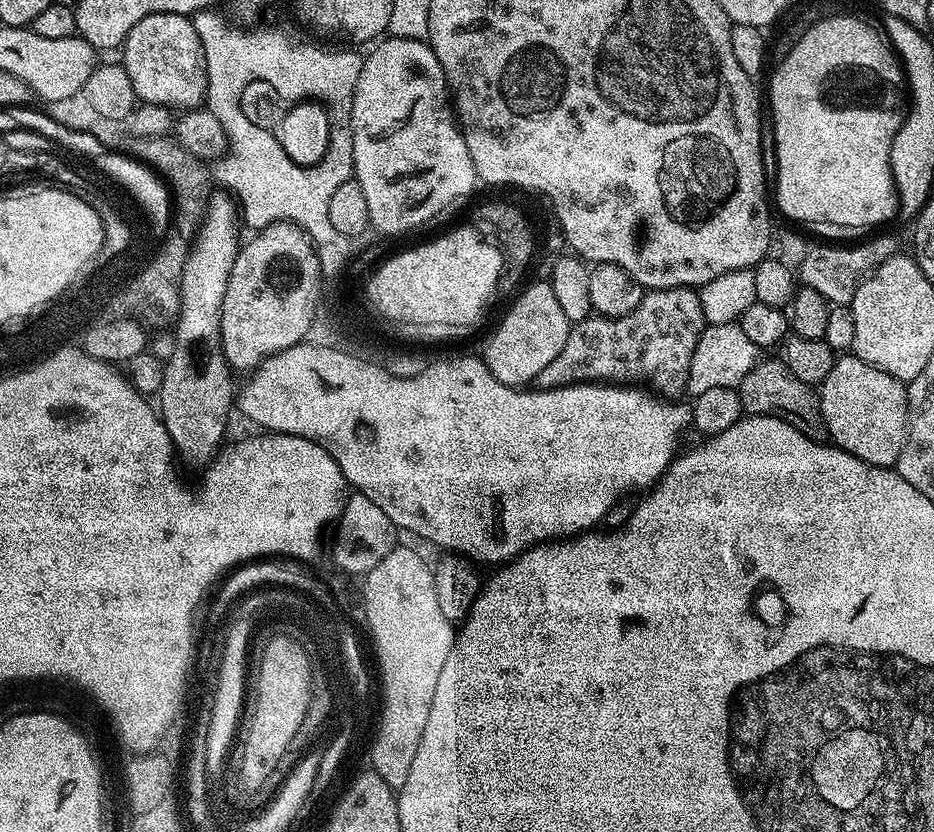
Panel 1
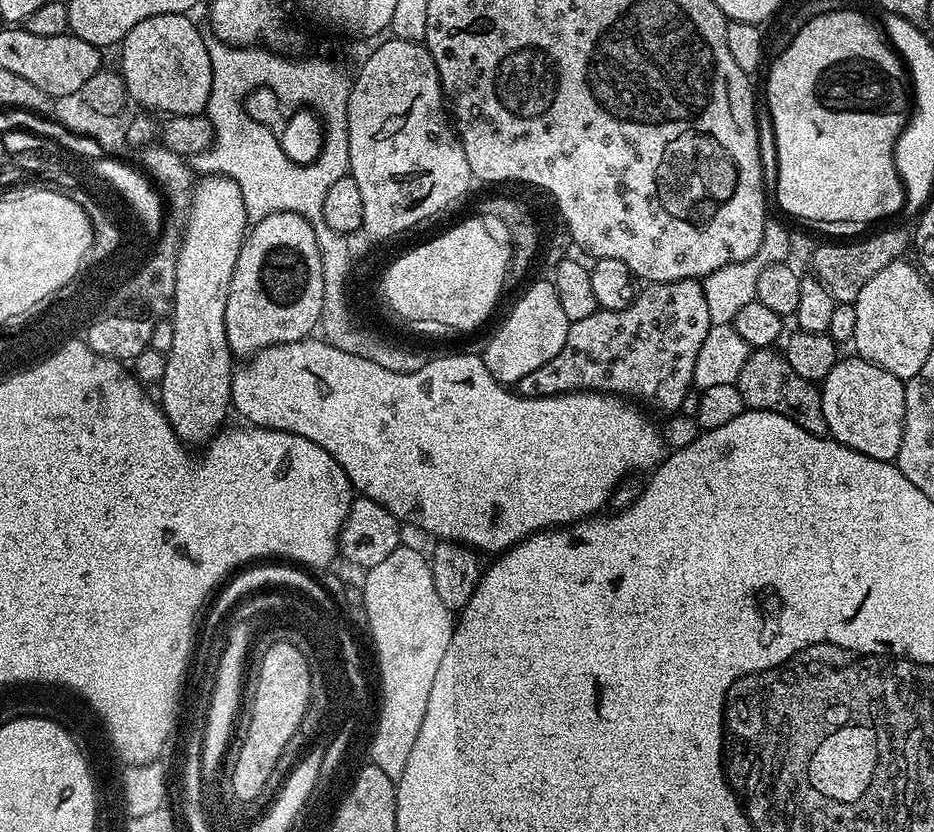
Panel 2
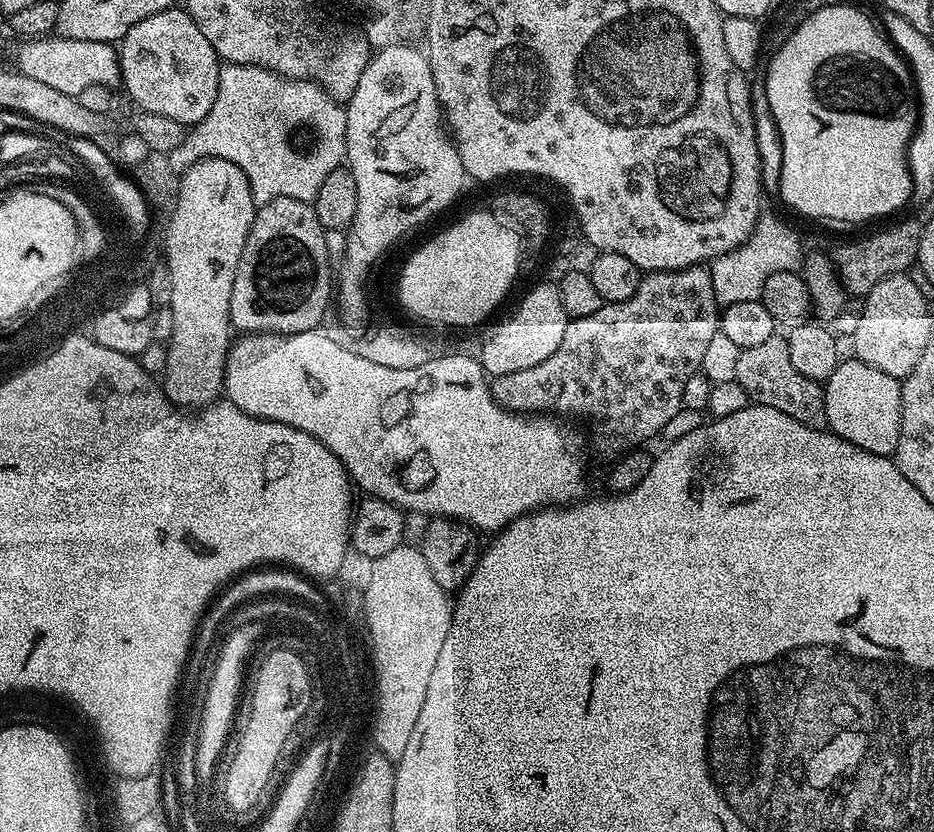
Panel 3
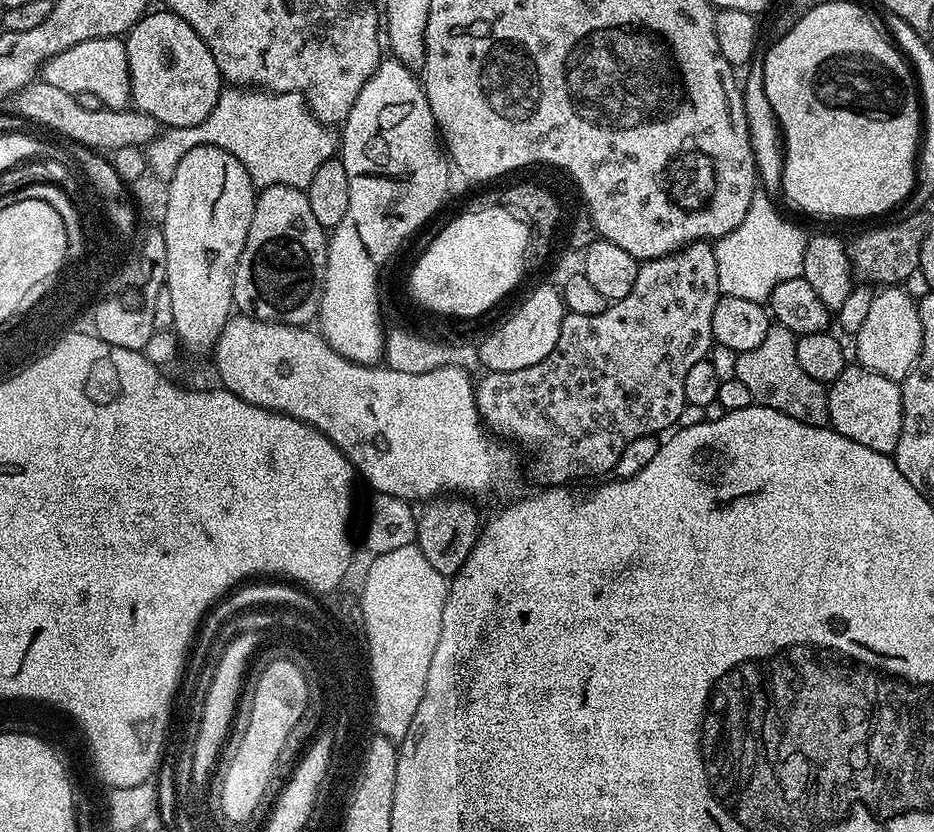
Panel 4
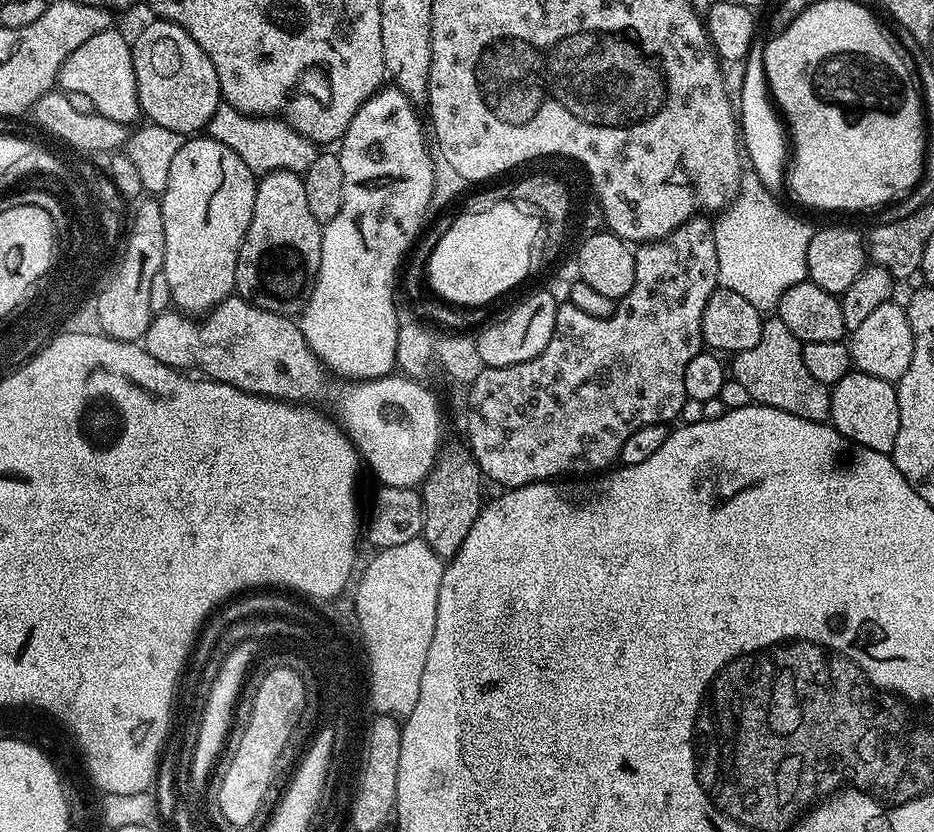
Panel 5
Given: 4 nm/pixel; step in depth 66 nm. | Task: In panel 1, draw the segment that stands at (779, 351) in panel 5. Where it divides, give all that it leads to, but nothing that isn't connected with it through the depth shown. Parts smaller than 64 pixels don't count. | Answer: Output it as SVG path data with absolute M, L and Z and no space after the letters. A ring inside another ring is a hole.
M763 359L741 381L738 391L743 411L750 416L777 416L780 420L790 422L806 438L821 442L829 439L828 430L824 427L824 415L820 409L820 398L813 385L802 382L802 378L790 374L783 359Z

